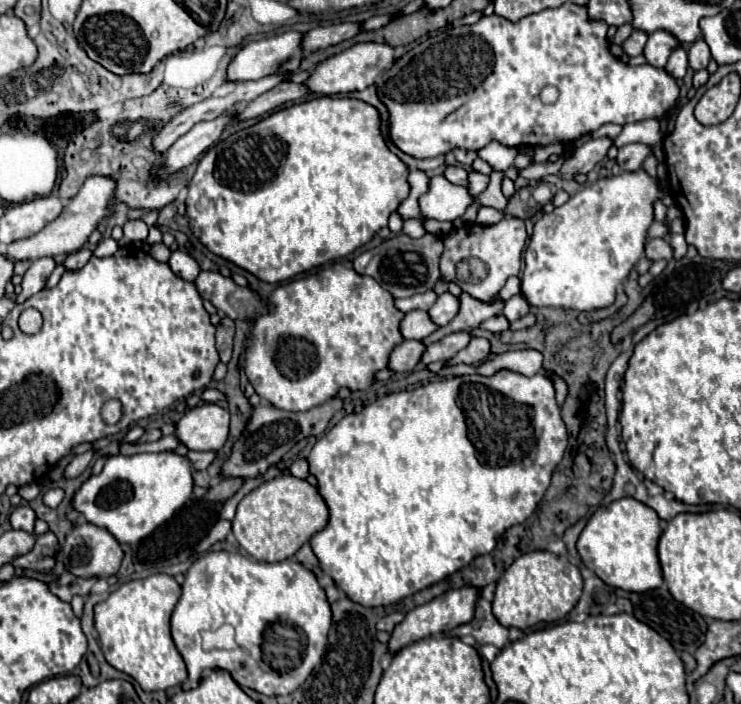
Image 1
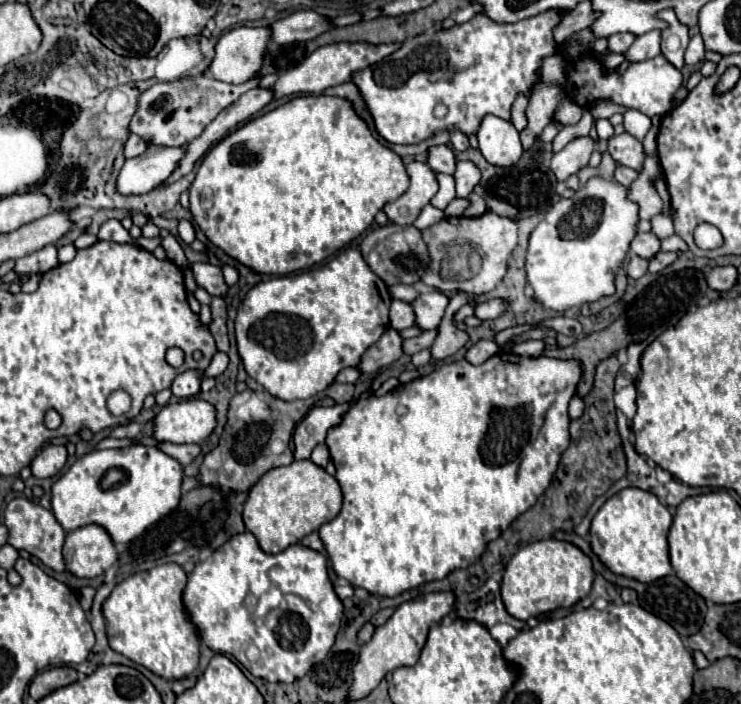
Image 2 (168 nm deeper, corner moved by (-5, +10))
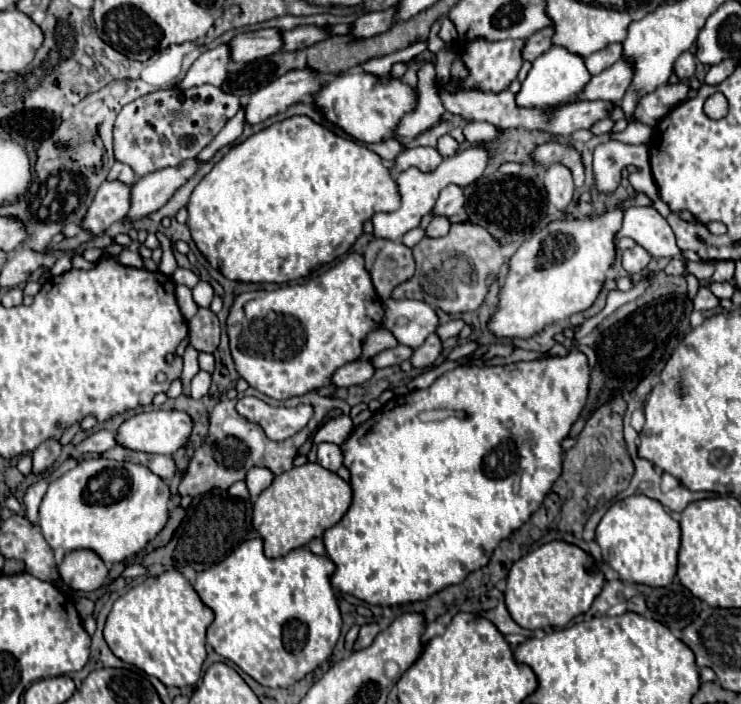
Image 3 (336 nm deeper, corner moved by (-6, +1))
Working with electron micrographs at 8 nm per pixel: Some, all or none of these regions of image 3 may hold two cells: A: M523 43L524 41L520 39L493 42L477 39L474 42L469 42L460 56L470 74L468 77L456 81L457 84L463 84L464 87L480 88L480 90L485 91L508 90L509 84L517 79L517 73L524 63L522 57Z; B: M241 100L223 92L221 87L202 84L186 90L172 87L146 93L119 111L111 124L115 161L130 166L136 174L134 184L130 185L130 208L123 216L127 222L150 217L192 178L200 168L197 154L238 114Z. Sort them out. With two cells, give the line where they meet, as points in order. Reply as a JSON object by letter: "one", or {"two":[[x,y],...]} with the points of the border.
{"A":"one","B":{"two":[[195,159],[189,158],[179,165],[156,169],[136,177]]}}

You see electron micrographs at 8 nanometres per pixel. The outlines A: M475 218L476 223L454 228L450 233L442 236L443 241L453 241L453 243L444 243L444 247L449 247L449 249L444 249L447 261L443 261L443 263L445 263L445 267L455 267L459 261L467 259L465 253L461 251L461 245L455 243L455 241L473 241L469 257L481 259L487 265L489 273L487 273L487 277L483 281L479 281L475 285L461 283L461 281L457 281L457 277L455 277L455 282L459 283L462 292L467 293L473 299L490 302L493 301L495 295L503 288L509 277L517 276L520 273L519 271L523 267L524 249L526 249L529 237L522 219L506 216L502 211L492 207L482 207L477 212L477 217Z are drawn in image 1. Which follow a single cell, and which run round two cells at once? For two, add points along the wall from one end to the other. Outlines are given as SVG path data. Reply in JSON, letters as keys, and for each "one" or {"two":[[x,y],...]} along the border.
{"A":{"two":[[506,216],[491,224],[476,223]]}}

